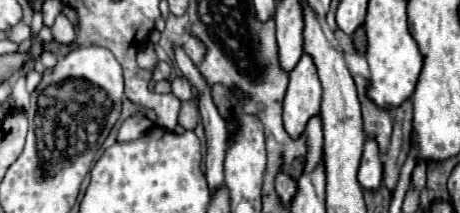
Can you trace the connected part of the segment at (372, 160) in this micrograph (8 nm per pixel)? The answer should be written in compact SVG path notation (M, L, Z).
M367 137L361 167L359 167L359 183L365 189L373 191L381 185L381 181L383 181L383 165L379 159L379 147L373 137Z

